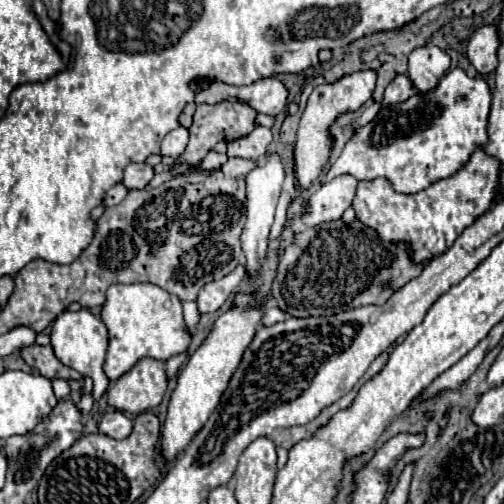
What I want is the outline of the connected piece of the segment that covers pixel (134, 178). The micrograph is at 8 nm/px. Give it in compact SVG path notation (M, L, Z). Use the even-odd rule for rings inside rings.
M130 163L124 171L124 185L128 189L144 189L154 177L154 167L148 163Z

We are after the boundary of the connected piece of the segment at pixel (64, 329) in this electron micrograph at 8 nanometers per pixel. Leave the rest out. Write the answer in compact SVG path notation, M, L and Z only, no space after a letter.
M80 309L78 313L64 311L52 323L50 345L54 347L54 355L56 355L58 361L62 361L64 365L76 369L84 377L92 377L92 381L94 381L92 399L100 401L100 397L104 395L104 391L106 391L106 387L110 383L108 377L102 371L102 365L106 361L106 351L108 351L108 331L106 331L104 323L98 317L94 317L88 309Z

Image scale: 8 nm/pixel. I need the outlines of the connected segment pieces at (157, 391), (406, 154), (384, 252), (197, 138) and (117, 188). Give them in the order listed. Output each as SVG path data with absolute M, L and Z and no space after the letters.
M144 357L108 389L108 403L120 411L138 415L158 407L166 387L164 361Z
M452 69L446 73L438 87L426 95L412 95L408 101L386 107L380 111L376 119L372 119L366 127L362 127L344 147L342 155L336 159L336 163L330 167L326 173L324 181L332 181L340 175L352 175L358 181L362 179L376 179L376 177L386 177L390 179L392 187L398 193L416 193L426 189L438 179L450 177L456 173L460 167L468 163L470 153L478 145L488 143L486 135L486 123L488 123L488 113L490 113L490 87L482 77L468 77L462 69Z
M342 219L328 221L324 225L306 227L296 233L294 241L284 247L276 277L272 281L272 299L276 305L292 315L292 317L320 317L320 315L336 315L348 309L364 307L364 305L384 305L394 291L404 287L408 281L416 279L424 269L424 263L414 263L412 249L406 241L382 241L378 243L378 233L360 225L360 221L352 221L346 225Z
M222 101L216 105L198 105L194 113L194 123L190 127L190 143L186 147L186 153L180 155L180 161L184 163L198 163L218 141L234 141L240 137L250 135L256 125L256 111L250 105L244 105L240 101Z
M116 183L116 185L106 193L104 205L106 205L106 207L112 207L112 205L120 203L120 201L126 197L126 193L128 193L128 189L126 189L122 183Z

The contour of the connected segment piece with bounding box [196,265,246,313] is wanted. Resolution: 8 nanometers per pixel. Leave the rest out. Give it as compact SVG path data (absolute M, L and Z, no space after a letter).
M238 265L230 275L222 277L220 281L212 281L212 283L204 285L200 289L200 293L198 293L198 299L196 299L198 311L200 313L214 313L214 311L218 311L224 305L224 301L232 295L232 291L240 285L244 275L246 275L244 265Z

